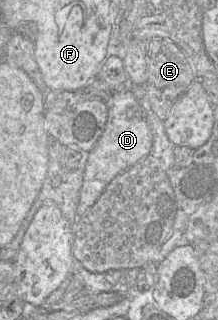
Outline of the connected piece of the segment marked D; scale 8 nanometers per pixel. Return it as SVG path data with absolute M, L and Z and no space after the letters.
M126 88L115 91L108 104L108 118L103 134L88 155L83 186L77 208L78 218L84 216L98 201L110 182L119 174L150 154L152 135L145 114L135 96Z

